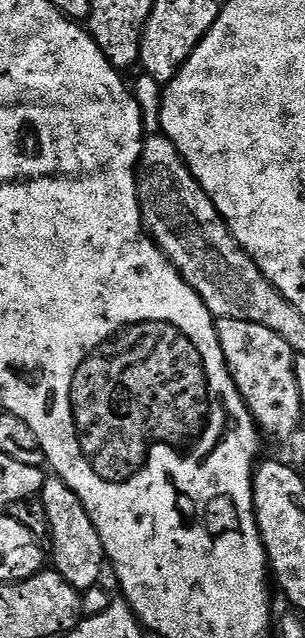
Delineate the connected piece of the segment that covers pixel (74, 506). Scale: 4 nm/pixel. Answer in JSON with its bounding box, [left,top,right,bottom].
[40,477,108,593]

